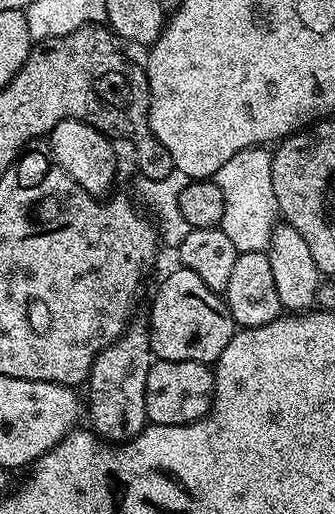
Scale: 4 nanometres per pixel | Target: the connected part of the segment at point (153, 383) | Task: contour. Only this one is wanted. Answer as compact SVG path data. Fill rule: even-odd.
M193 360L152 361L149 377L145 379L145 412L148 423L152 426L184 426L190 422L201 420L211 410L215 399L215 372L208 363Z

